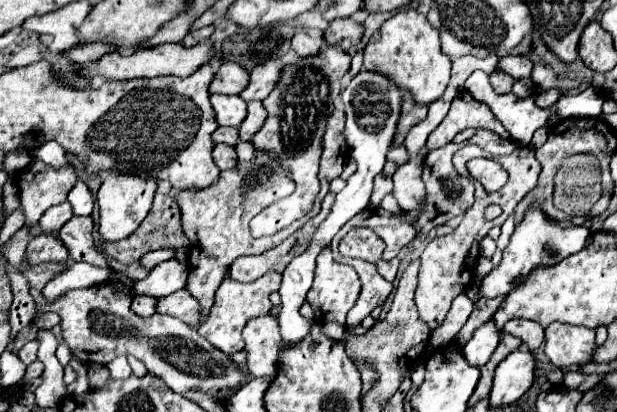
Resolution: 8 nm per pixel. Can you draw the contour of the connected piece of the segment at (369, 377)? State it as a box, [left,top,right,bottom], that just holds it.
[358,363,376,395]

